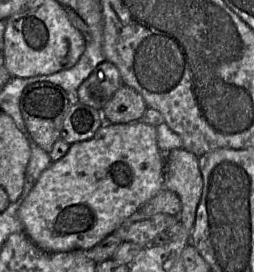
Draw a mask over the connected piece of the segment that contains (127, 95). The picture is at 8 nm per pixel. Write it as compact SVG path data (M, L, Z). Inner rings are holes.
M123 84L104 106L102 116L105 123L130 123L141 120L146 109L142 95Z

